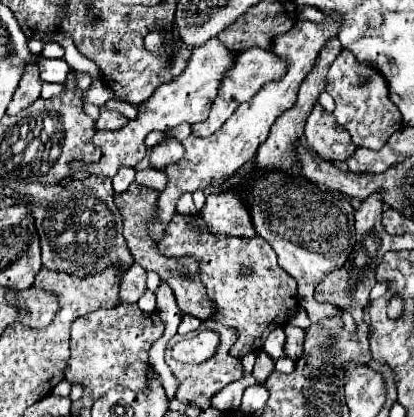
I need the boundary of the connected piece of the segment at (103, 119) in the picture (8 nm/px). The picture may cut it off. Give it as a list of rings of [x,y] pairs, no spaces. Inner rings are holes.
[[[102,106],[100,108],[100,118],[96,120],[96,128],[98,130],[116,130],[116,128],[122,128],[126,122],[128,122],[128,118],[124,118],[118,112],[110,112]]]

